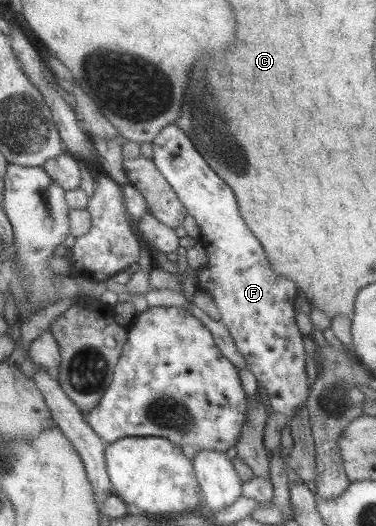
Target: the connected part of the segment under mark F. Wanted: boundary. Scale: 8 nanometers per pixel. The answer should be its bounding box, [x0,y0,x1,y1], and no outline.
[151,124,309,419]

